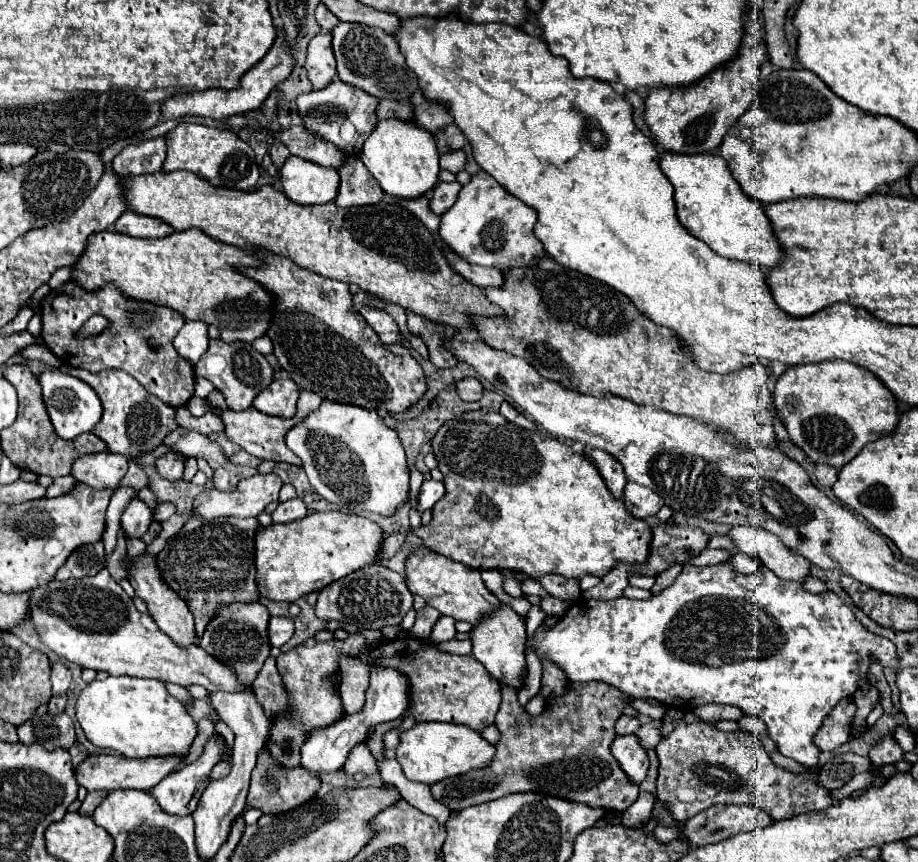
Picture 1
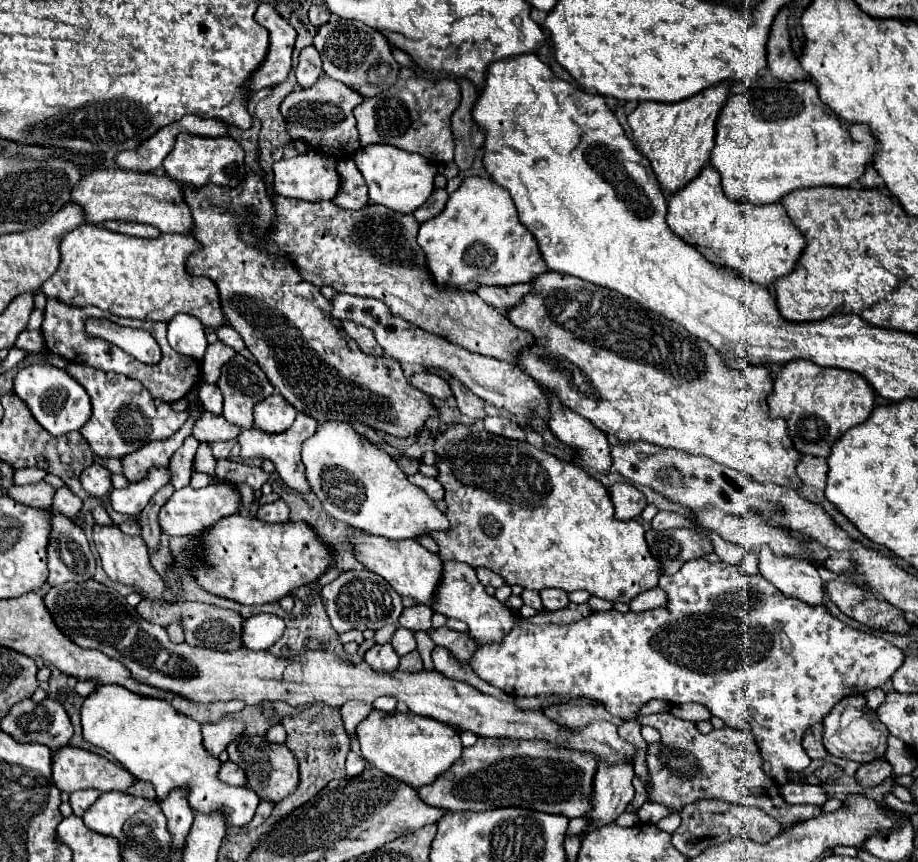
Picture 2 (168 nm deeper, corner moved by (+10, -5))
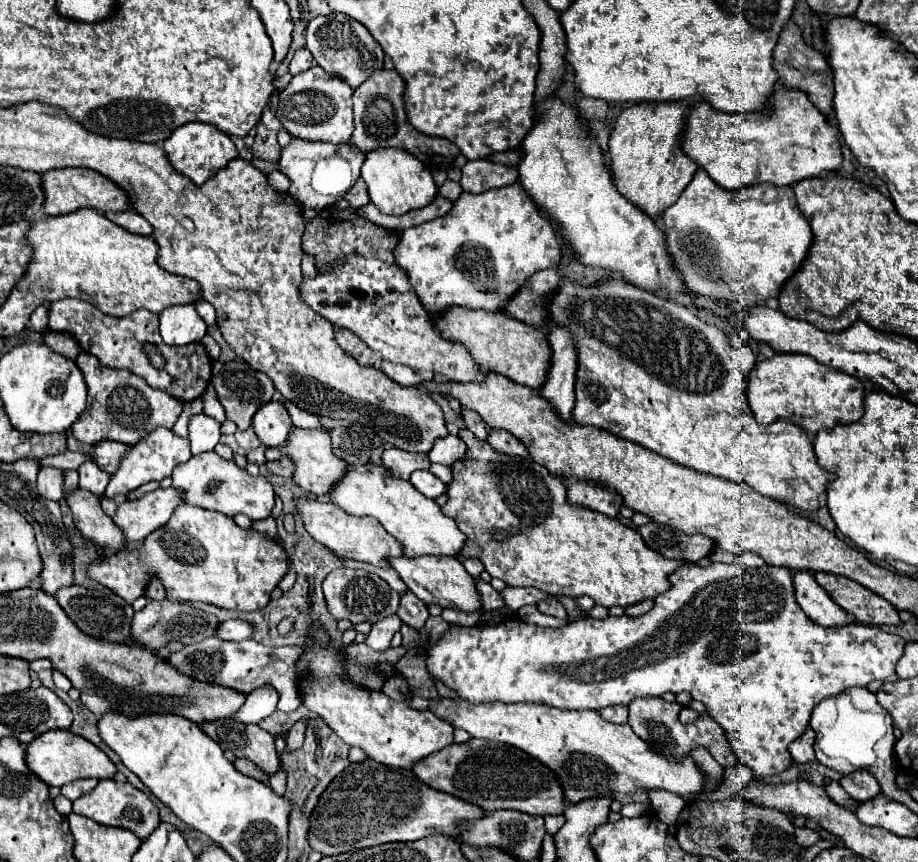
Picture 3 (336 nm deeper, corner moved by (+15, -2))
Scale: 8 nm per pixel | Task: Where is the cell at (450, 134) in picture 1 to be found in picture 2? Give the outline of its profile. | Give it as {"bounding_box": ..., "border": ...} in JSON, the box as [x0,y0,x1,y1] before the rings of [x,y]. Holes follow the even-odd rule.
{"bounding_box":[354,78,460,164],"border":[[[420,78],[398,80],[390,90],[380,92],[354,110],[362,146],[392,144],[396,148],[416,152],[432,164],[454,160],[456,140],[450,128],[450,116],[460,104],[460,86],[454,80],[424,82]]]}

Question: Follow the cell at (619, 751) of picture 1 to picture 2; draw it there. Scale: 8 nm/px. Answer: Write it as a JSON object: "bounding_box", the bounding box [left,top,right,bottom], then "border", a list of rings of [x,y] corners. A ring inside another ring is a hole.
{"bounding_box":[588,760,634,830],"border":[[[600,760],[598,772],[594,776],[594,796],[590,796],[592,812],[588,814],[588,818],[594,820],[594,824],[588,830],[610,824],[624,812],[628,802],[634,798],[632,778],[634,766],[626,764],[626,760],[622,764],[610,766],[604,760]]]}

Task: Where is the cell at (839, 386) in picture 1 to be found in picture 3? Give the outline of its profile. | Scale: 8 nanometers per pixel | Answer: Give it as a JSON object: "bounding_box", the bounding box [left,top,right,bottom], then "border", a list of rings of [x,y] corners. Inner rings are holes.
{"bounding_box":[747,353,863,437],"border":[[[775,353],[771,359],[765,359],[755,365],[747,379],[747,397],[755,419],[763,425],[777,419],[789,419],[811,437],[823,427],[835,427],[839,423],[853,423],[863,417],[863,383],[815,361],[809,355],[797,353]]]}

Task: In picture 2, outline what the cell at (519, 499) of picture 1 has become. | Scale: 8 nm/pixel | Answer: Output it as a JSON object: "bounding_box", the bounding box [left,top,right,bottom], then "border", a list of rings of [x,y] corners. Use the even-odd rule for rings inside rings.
{"bounding_box":[430,424,660,602],"border":[[[450,424],[446,426],[444,432],[440,432],[436,438],[434,438],[434,444],[432,444],[434,452],[436,452],[436,470],[438,470],[438,476],[436,480],[444,486],[446,490],[446,512],[444,516],[450,520],[450,532],[430,532],[432,540],[438,544],[440,548],[440,558],[444,562],[448,560],[454,560],[454,562],[466,562],[468,566],[472,568],[488,568],[496,574],[500,574],[506,584],[518,584],[526,590],[542,590],[542,588],[557,588],[560,590],[566,590],[566,592],[574,592],[574,590],[586,590],[590,594],[596,594],[600,598],[606,598],[606,600],[612,600],[612,602],[630,602],[634,596],[638,596],[640,592],[644,590],[650,590],[654,586],[658,586],[658,578],[660,578],[660,564],[658,560],[652,558],[650,550],[648,550],[648,544],[644,540],[644,528],[636,522],[636,520],[630,520],[630,522],[622,522],[622,520],[616,520],[614,518],[614,506],[612,506],[612,500],[610,500],[610,494],[608,494],[608,488],[604,488],[596,478],[588,475],[588,472],[584,472],[580,466],[576,464],[570,464],[568,458],[564,458],[564,462],[560,458],[556,458],[554,454],[548,454],[546,450],[540,450],[540,448],[534,448],[532,444],[528,442],[518,442],[518,440],[510,440],[510,438],[502,438],[502,436],[494,436],[492,432],[486,432],[486,430],[476,430],[472,426],[466,426],[466,424]]]}

